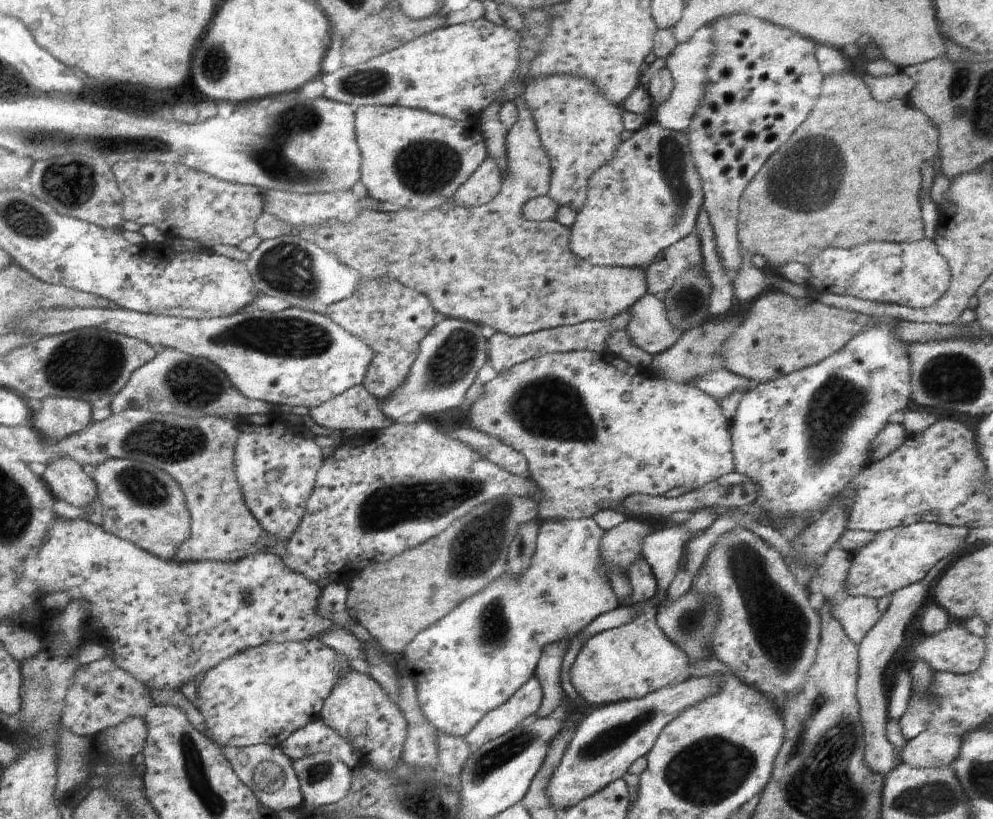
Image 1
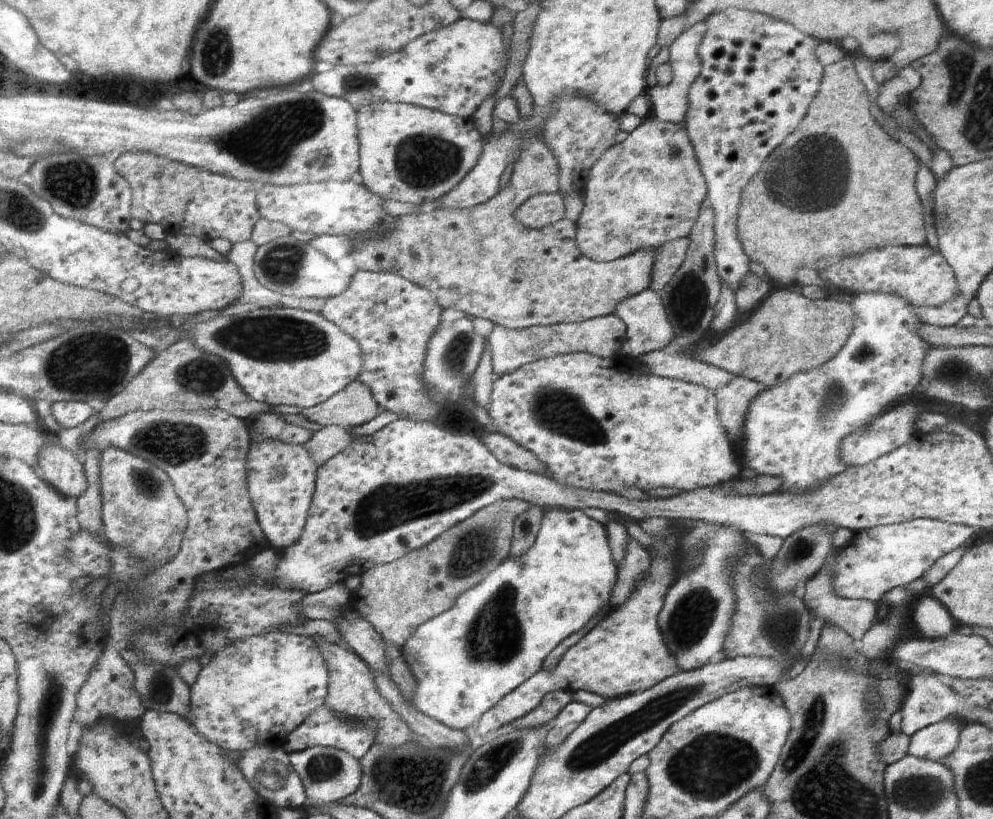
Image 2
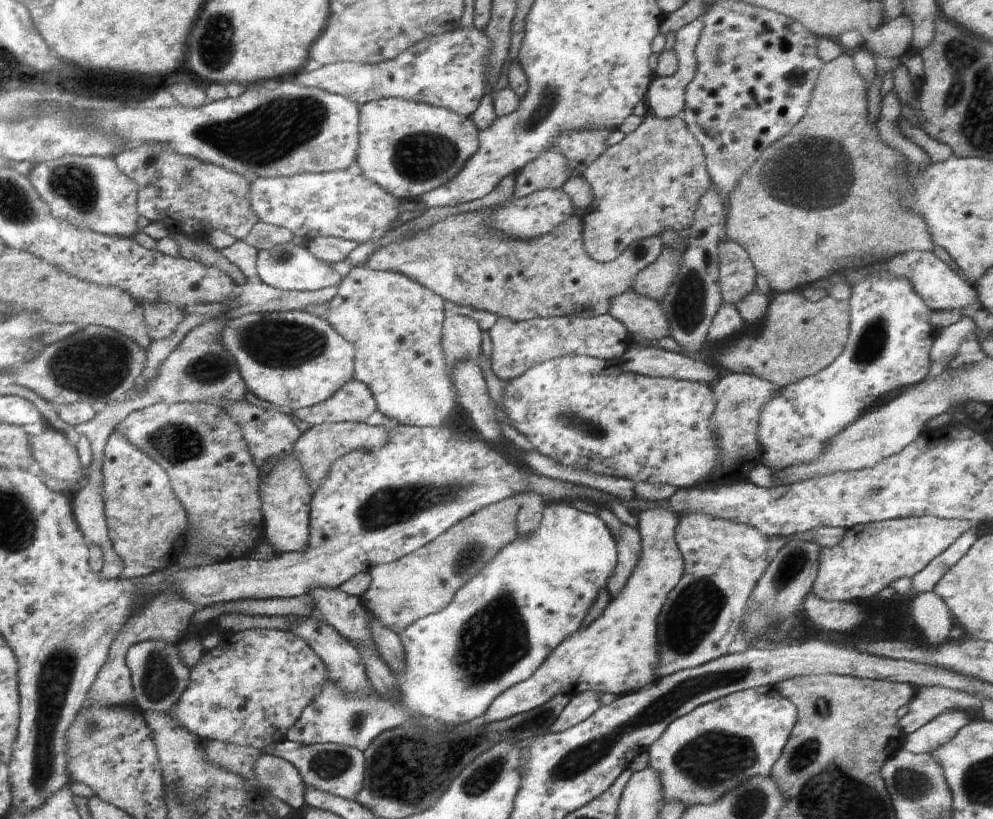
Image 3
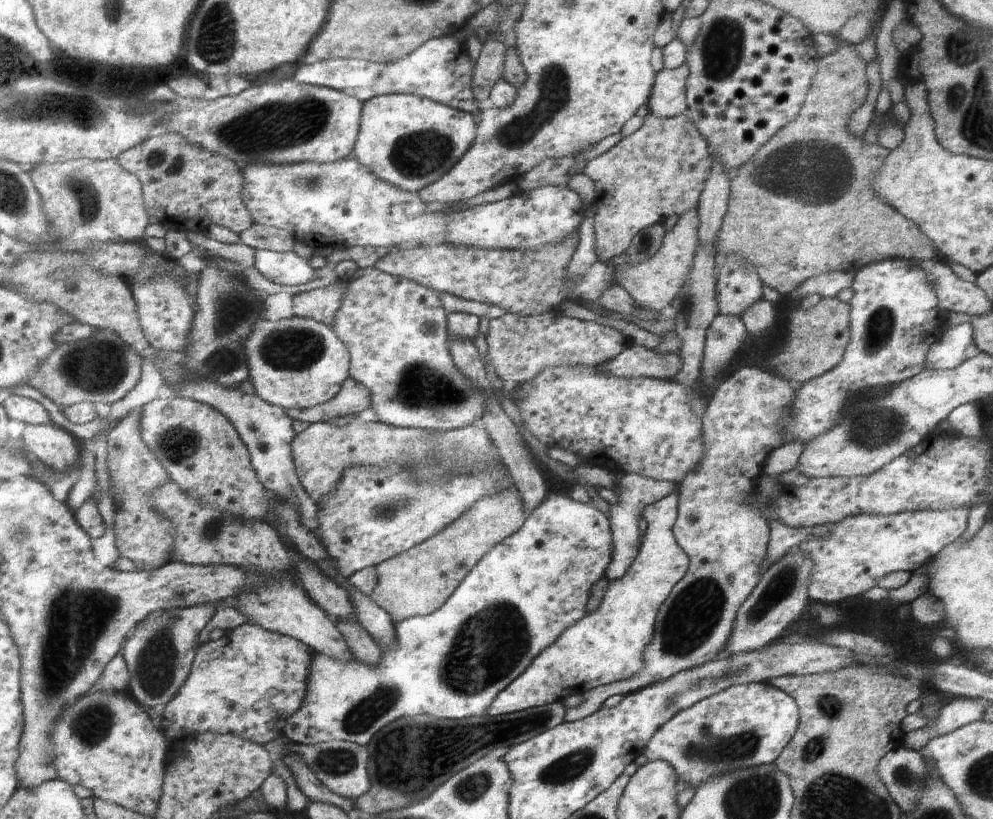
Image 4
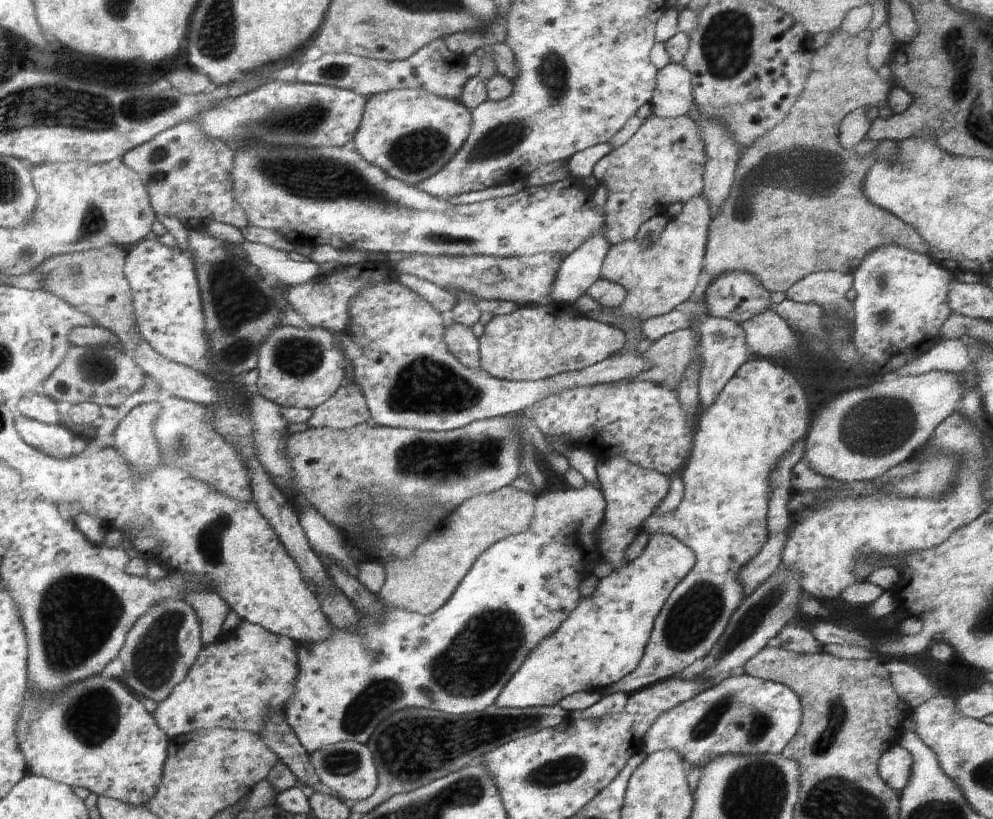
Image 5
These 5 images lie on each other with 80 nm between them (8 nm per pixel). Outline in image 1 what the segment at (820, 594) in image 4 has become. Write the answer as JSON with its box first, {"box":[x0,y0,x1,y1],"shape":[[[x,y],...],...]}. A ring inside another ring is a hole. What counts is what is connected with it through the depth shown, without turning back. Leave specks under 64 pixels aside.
{"box":[839,521,968,600],"shape":[[[924,521],[880,531],[872,542],[865,544],[859,551],[854,551],[849,566],[848,584],[839,592],[877,600],[921,581],[941,558],[946,558],[953,552],[956,554],[968,533],[966,525],[953,527]]]}

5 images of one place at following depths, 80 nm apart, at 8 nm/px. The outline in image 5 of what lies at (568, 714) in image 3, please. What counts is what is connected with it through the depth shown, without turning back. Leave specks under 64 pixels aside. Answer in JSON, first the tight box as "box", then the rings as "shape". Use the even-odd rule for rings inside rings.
{"box":[608,356,810,696],"shape":[[[753,356],[742,364],[729,384],[718,394],[714,404],[700,412],[695,424],[693,450],[690,450],[689,460],[680,473],[684,482],[682,502],[670,514],[650,514],[642,527],[648,536],[664,532],[690,546],[696,552],[696,564],[672,590],[657,615],[641,664],[628,677],[608,686],[612,693],[622,692],[630,696],[642,688],[666,681],[696,660],[705,658],[717,645],[734,612],[746,598],[738,574],[770,537],[770,472],[774,466],[778,466],[778,462],[782,462],[782,456],[798,440],[805,440],[810,422],[809,405],[803,388],[790,370],[779,366],[774,360]]]}

